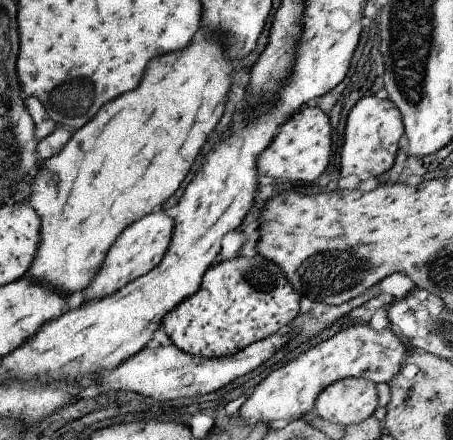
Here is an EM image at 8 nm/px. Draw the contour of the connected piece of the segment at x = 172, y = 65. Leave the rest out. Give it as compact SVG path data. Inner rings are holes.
M201 27L197 35L183 51L165 53L159 55L159 59L153 59L137 89L121 95L121 99L113 99L109 107L101 107L101 115L97 115L93 123L75 131L57 155L39 163L41 171L33 177L33 199L29 199L29 207L41 215L45 243L41 243L41 255L35 255L35 261L25 277L45 279L45 283L59 287L57 291L61 291L61 295L73 295L79 299L79 293L99 269L105 251L117 235L175 193L199 155L207 133L213 131L223 115L233 75L231 61L225 57L223 47L217 45L217 37L207 27Z

